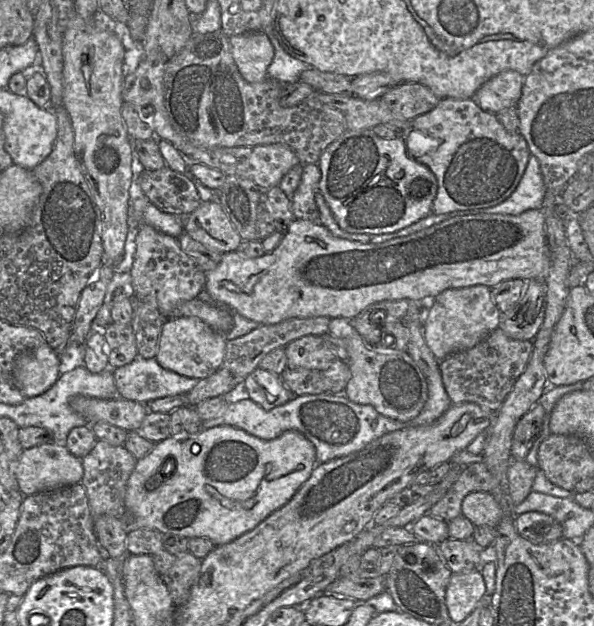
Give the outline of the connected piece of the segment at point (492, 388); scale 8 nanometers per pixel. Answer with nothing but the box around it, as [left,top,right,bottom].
[439,329,533,414]

